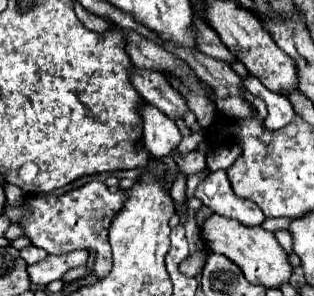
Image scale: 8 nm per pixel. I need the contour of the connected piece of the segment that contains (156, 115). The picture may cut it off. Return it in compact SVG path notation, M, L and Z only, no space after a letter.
M146 103L142 109L144 113L144 145L150 151L154 159L164 159L174 153L174 149L182 141L182 133L176 127L176 123L164 113L160 113L156 107Z

